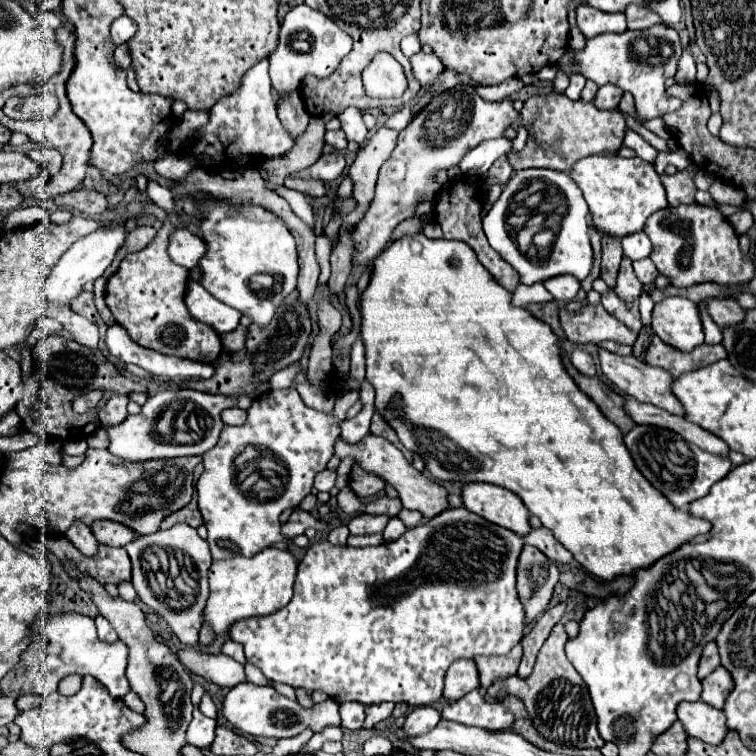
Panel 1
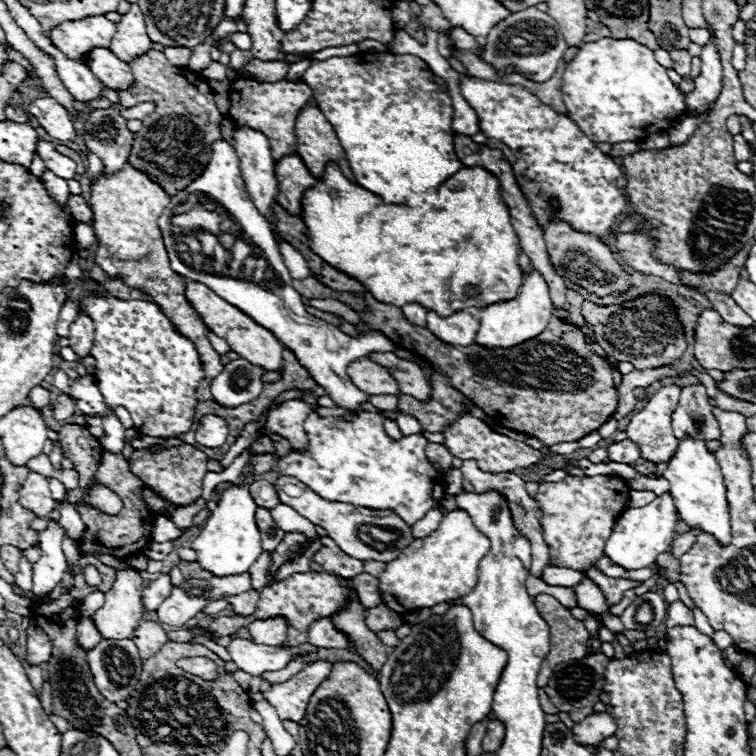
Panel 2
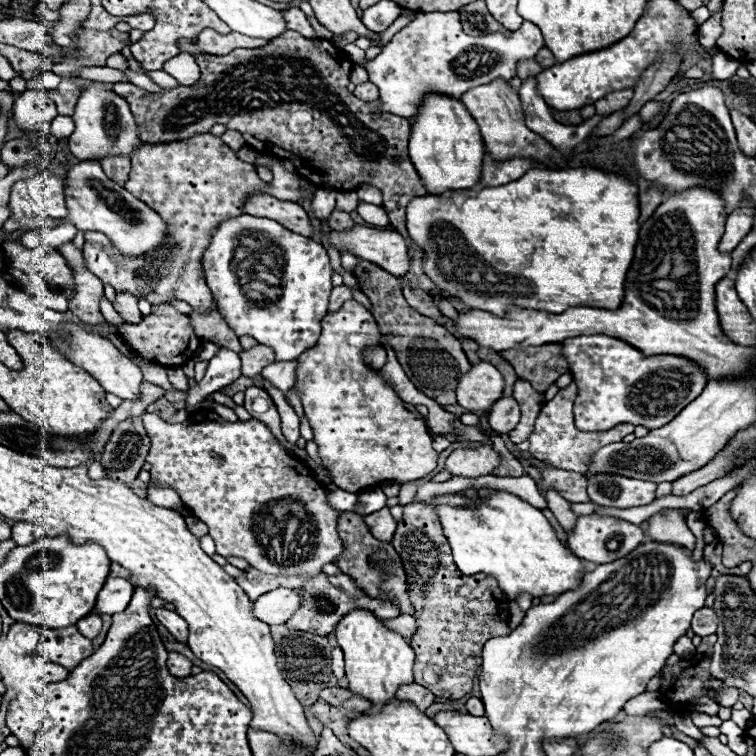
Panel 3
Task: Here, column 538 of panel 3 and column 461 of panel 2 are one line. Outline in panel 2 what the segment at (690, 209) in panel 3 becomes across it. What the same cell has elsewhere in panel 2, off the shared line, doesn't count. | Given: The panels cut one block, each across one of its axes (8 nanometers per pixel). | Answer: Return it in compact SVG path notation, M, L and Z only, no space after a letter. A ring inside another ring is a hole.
M466 308L444 318L428 310L428 330L446 344L468 346L474 342L474 336L480 328L478 314L480 314L480 308Z

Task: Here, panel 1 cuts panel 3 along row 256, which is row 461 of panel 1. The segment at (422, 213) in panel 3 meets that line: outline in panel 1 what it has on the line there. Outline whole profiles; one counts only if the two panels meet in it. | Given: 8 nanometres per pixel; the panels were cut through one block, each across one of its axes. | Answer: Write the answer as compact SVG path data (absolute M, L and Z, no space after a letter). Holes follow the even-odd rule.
M424 234L404 236L396 240L392 246L388 246L376 260L374 260L374 272L370 278L368 288L362 294L362 324L360 324L360 336L366 346L366 378L372 382L376 390L376 412L382 414L382 418L396 430L400 442L414 454L418 454L430 474L438 480L458 480L458 482L490 482L496 486L502 486L506 490L512 490L522 498L526 508L540 518L540 522L552 530L556 540L574 554L574 558L594 576L602 580L614 580L618 576L634 576L642 568L650 568L660 558L672 554L688 540L696 538L698 534L706 534L712 524L708 520L696 518L690 512L674 508L660 490L652 488L640 472L636 472L632 458L628 456L628 450L624 448L622 432L616 424L608 422L608 418L600 416L600 410L580 388L576 382L568 376L568 372L562 366L560 358L560 342L556 334L540 320L532 318L530 312L524 308L516 308L510 302L512 294L506 288L500 288L496 280L484 272L484 266L478 262L474 250L458 240L430 240ZM398 362L402 366L402 372L394 370L392 364Z

